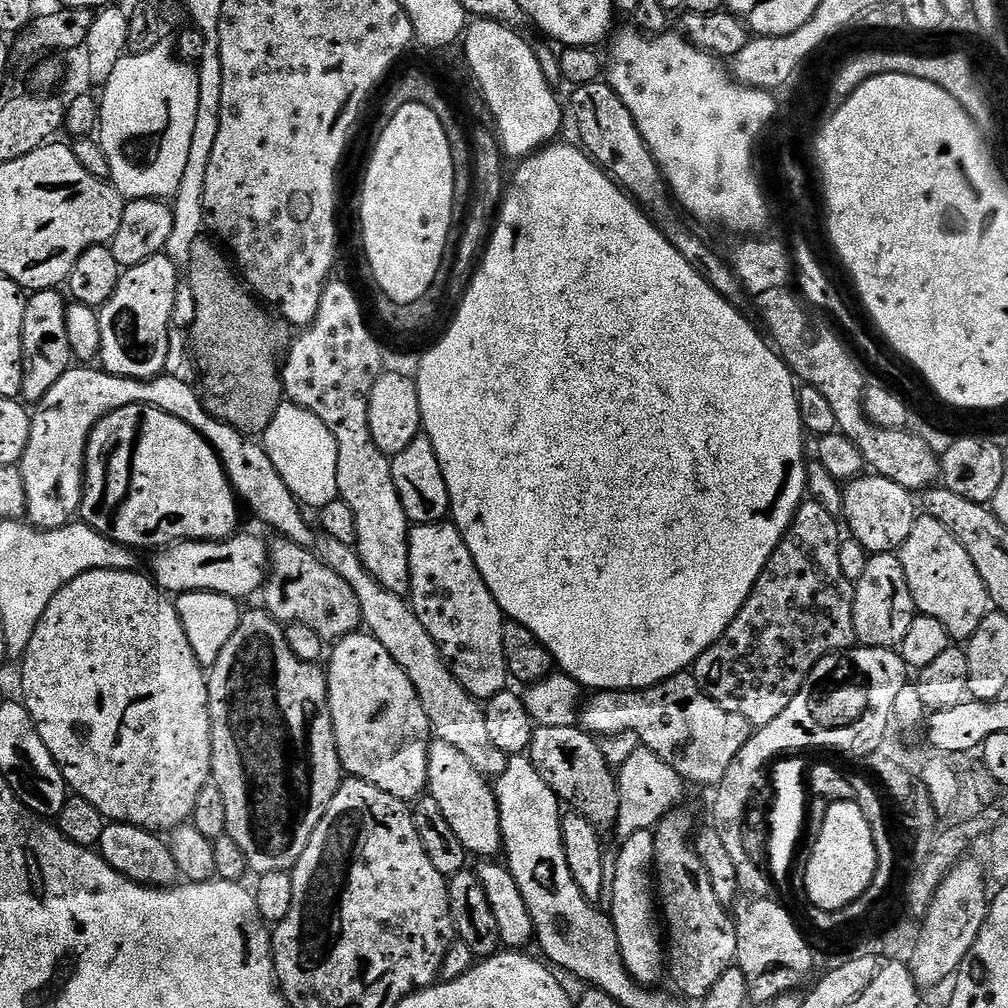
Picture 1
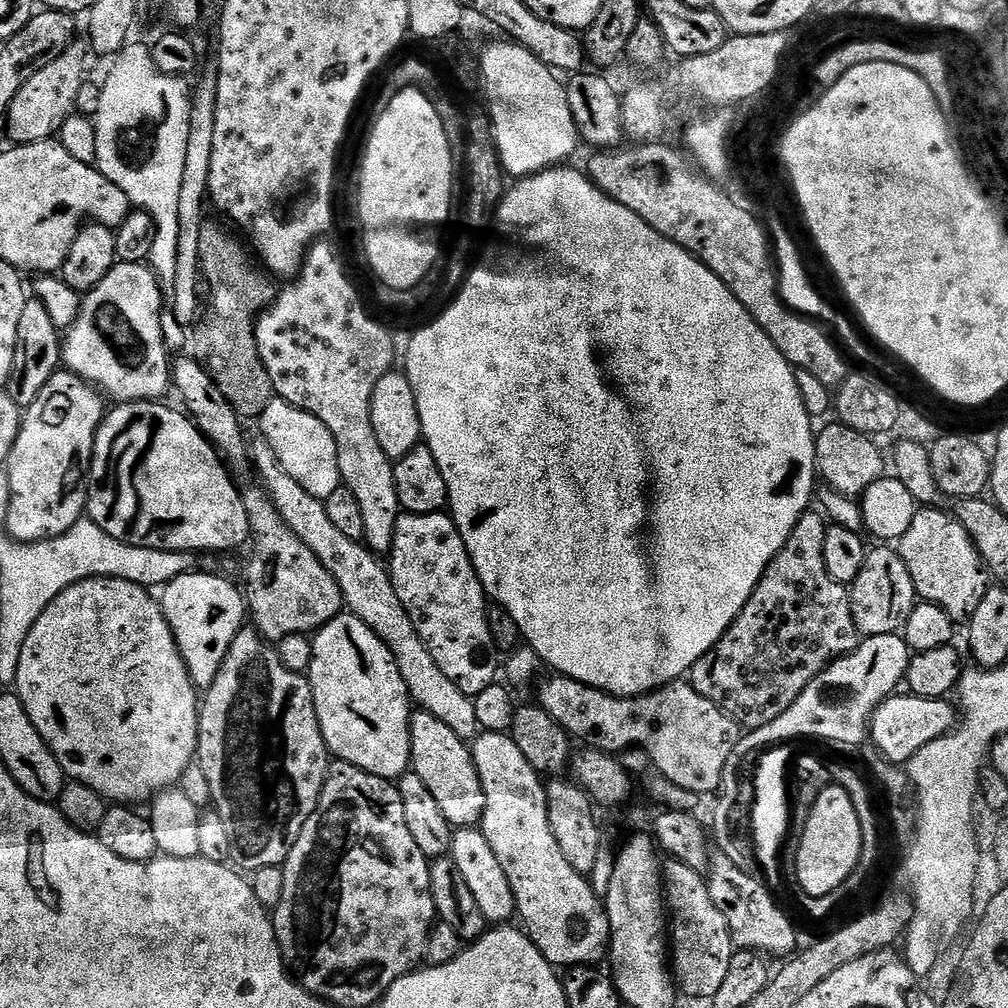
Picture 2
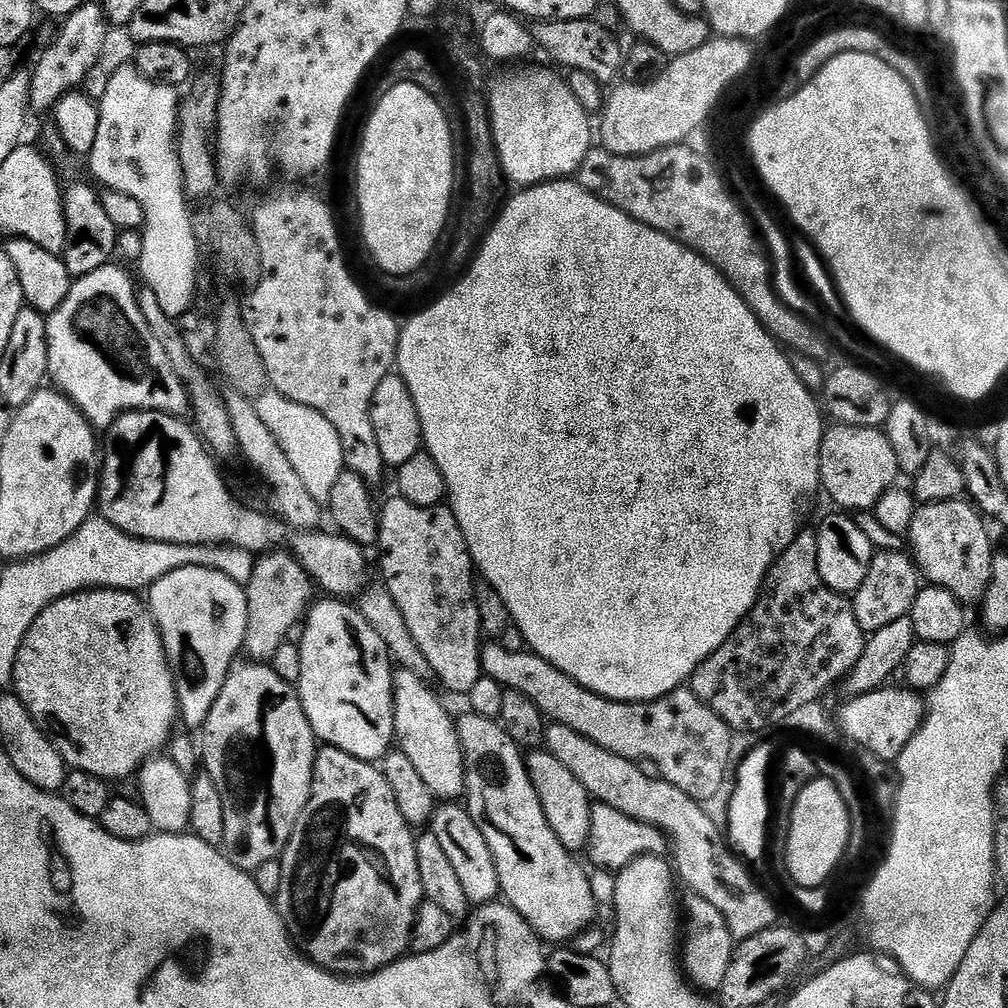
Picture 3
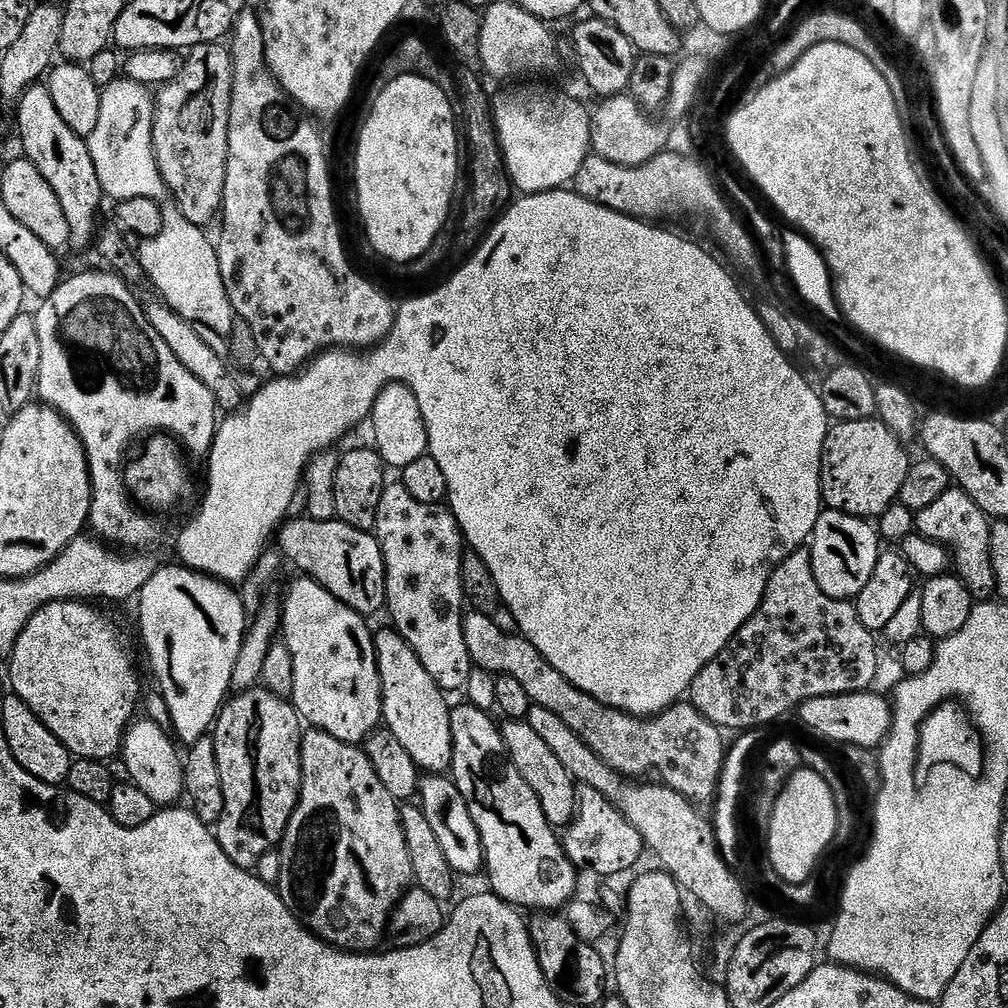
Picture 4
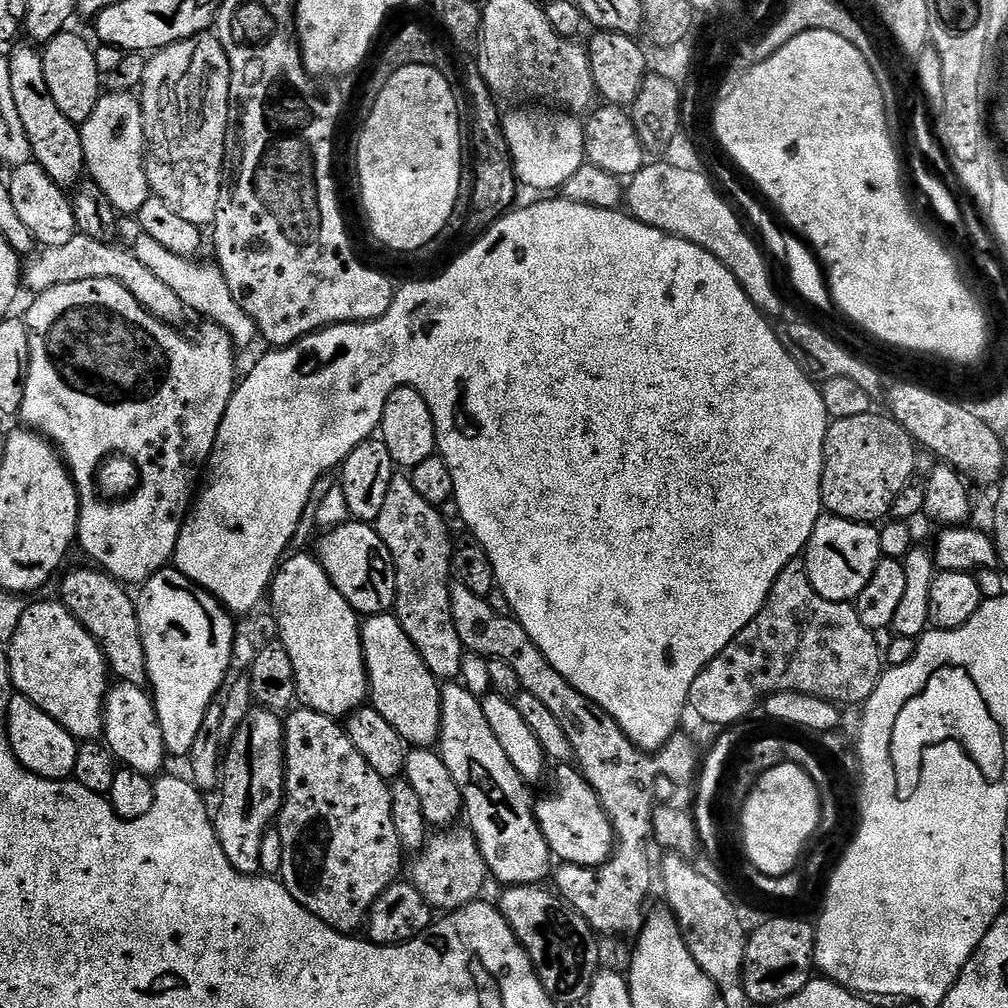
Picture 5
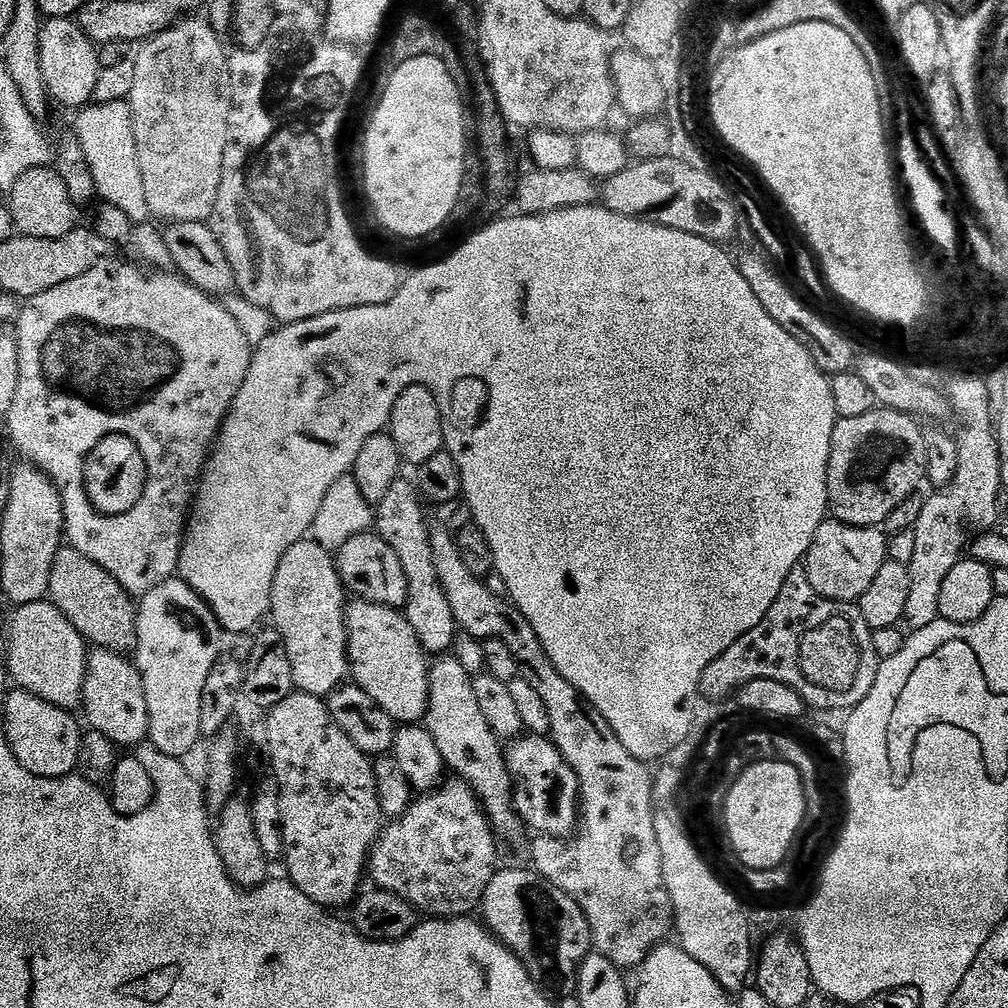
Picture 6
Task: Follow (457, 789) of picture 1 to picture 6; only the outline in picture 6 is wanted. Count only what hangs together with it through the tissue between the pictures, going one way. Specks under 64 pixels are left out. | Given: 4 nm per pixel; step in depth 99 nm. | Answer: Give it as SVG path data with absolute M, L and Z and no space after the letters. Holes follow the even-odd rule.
M353 599L346 608L348 621L348 666L351 679L397 725L420 724L428 714L429 657L414 634L403 611Z

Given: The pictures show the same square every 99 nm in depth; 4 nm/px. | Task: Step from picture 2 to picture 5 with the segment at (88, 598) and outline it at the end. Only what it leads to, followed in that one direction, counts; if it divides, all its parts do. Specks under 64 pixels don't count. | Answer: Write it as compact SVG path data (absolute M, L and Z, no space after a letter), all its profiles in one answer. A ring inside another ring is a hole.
M44 600L41 604L29 603L22 614L22 622L18 622L18 630L14 630L14 638L7 641L6 651L8 653L8 669L10 670L10 678L12 679L12 687L19 695L30 698L30 702L34 702L34 706L38 706L38 710L46 710L46 714L50 714L50 718L54 718L54 722L58 722L58 726L65 728L77 742L95 741L103 733L104 700L108 696L110 687L108 663L104 659L104 652L100 648L99 642L80 624L78 618L74 616L70 609L64 607L62 603L56 600L55 602L52 600Z

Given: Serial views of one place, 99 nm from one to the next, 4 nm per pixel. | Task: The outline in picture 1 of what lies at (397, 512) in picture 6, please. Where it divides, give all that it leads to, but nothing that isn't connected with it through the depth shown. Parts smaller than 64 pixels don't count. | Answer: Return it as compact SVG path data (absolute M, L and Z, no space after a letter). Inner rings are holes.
M451 522L439 524L418 524L409 531L408 549L410 550L410 603L418 622L426 626L426 634L434 638L440 657L448 664L454 678L475 700L486 702L494 694L509 687L510 677L506 658L502 654L502 630L506 623L504 611L498 606L494 594L486 586L474 558L462 538L462 534Z

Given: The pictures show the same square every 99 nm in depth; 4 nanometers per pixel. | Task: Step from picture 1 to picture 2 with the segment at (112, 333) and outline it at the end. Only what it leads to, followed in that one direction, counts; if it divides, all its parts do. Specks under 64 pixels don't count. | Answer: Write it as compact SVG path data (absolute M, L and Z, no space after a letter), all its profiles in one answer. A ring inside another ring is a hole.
M118 262L83 297L78 318L62 340L63 367L116 402L164 398L168 388L170 392L172 373L160 321L166 296L160 291L162 285L147 263Z

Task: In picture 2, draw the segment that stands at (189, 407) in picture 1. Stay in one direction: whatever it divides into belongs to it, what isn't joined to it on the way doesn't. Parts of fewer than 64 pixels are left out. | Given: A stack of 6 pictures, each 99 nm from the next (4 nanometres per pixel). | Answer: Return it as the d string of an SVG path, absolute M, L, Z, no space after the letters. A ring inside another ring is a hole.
M58 370L42 394L23 413L14 450L6 467L10 478L10 514L2 522L7 535L23 544L66 534L88 507L88 472L92 468L92 441L106 415L105 397L81 376Z

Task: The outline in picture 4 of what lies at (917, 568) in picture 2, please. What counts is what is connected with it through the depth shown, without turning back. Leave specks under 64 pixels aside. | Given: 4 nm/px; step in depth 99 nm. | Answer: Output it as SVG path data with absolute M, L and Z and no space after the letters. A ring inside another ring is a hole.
M950 486L938 502L915 513L915 531L934 542L944 544L952 554L955 575L970 590L973 601L988 602L996 596L994 566L990 558L990 517L958 486Z

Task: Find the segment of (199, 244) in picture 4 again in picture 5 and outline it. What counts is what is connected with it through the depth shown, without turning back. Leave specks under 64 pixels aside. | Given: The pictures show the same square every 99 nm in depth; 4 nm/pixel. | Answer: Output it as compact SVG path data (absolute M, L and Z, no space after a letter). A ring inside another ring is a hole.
M164 252L162 258L164 260L152 264L154 275L162 278L162 282L166 282L166 286L170 286L170 290L174 290L174 294L178 294L178 298L182 298L185 306L195 315L197 312L198 315L213 320L211 323L215 327L232 337L233 345L237 349L248 348L258 340L254 318L250 318L250 314L246 314L240 309L240 304L234 302L230 294L230 286L226 286L226 278L220 267L212 262L196 264L200 262L187 256L176 256L173 252Z

